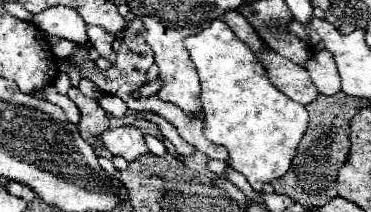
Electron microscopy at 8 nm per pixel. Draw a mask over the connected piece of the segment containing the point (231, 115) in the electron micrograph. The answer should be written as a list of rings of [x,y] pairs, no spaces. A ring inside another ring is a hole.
[[[223,20],[211,22],[209,30],[185,38],[183,44],[197,68],[201,86],[205,88],[205,138],[225,146],[229,150],[229,166],[243,174],[251,188],[259,192],[265,182],[273,182],[289,170],[297,144],[307,130],[309,114],[305,106],[283,96],[283,92],[269,82],[257,56]],[[207,62],[213,66],[211,76],[207,76]],[[213,88],[219,88],[219,92]]]

